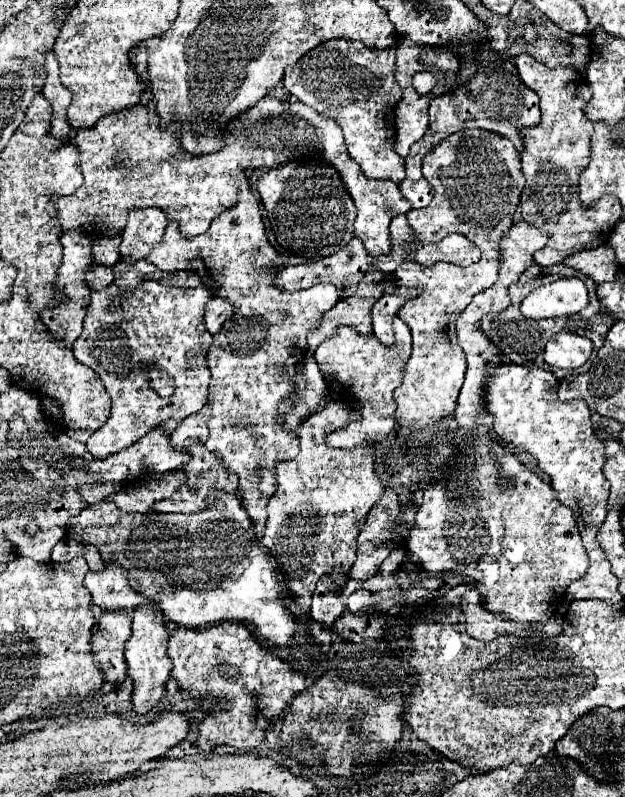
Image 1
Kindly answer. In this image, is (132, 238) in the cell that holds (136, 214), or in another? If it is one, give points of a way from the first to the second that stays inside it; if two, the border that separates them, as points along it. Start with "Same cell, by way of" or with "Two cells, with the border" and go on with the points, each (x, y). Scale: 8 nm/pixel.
Same cell, by way of (133, 226)

